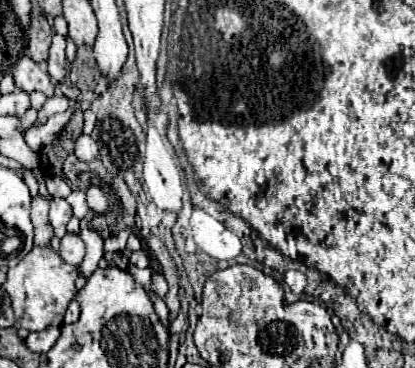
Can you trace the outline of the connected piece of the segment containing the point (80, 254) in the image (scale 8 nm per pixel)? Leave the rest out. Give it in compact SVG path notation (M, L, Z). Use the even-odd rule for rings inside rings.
M67 233L63 239L61 239L61 253L65 263L73 265L73 267L79 267L83 257L85 257L85 243L81 241L79 235L71 235Z

